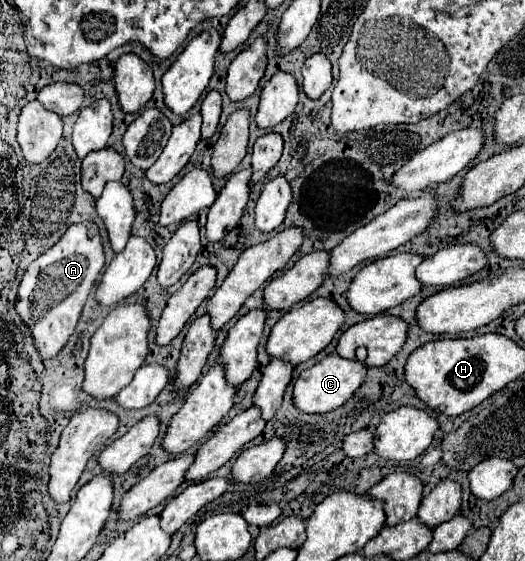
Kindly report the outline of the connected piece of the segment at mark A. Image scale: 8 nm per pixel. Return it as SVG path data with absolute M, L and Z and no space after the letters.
M94 223L70 225L62 239L26 267L18 287L16 313L30 329L40 359L52 359L68 343L94 281L104 267L104 249Z

